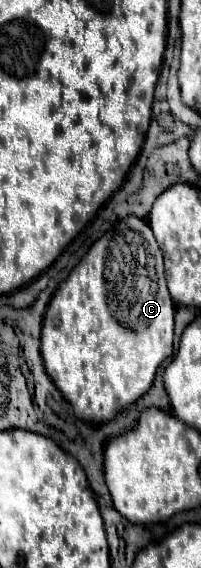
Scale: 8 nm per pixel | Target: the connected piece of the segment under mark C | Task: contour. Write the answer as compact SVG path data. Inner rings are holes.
M129 215L121 221L117 221L113 229L109 229L101 239L97 239L91 245L91 249L81 257L81 261L69 273L67 281L55 291L53 299L49 301L47 313L45 313L45 319L43 319L43 331L41 331L41 355L43 355L45 371L51 377L51 381L55 383L55 387L63 393L63 397L71 403L77 417L81 417L83 421L89 421L89 423L111 421L119 409L127 407L129 403L137 401L139 397L143 397L149 391L149 387L153 385L157 367L161 363L165 363L167 359L171 359L171 355L173 355L173 327L175 327L173 317L175 317L175 303L173 303L173 299L169 295L169 289L167 289L165 271L163 271L163 257L161 257L157 241L153 237L153 231L149 229L147 221L143 221L135 215Z

